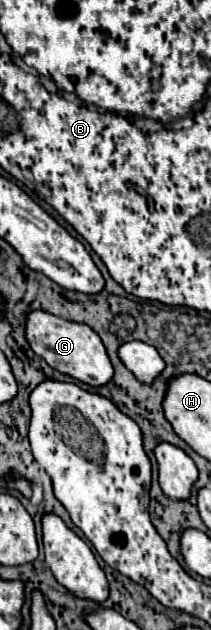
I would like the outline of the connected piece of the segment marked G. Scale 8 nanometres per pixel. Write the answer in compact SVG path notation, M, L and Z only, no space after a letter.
M33 310L25 318L25 338L29 340L33 352L41 356L49 366L53 366L61 374L81 380L83 384L103 386L113 376L113 366L105 352L105 346L101 338L87 324L71 322L45 310Z

